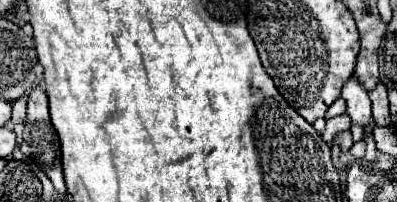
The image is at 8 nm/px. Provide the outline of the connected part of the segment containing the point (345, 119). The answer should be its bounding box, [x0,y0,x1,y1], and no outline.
[321,113,351,143]

